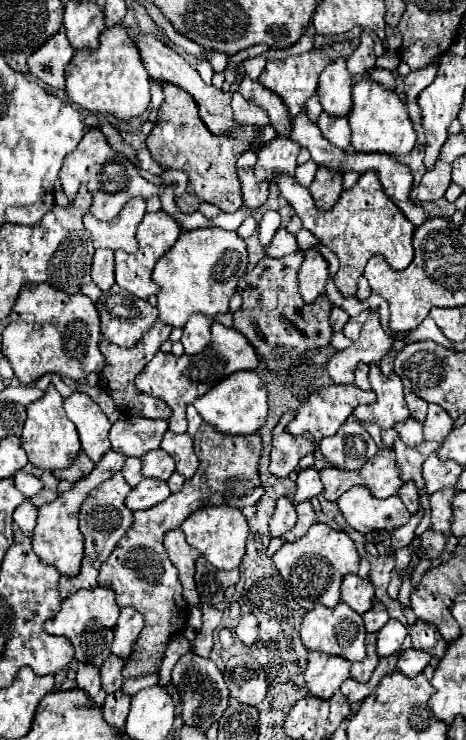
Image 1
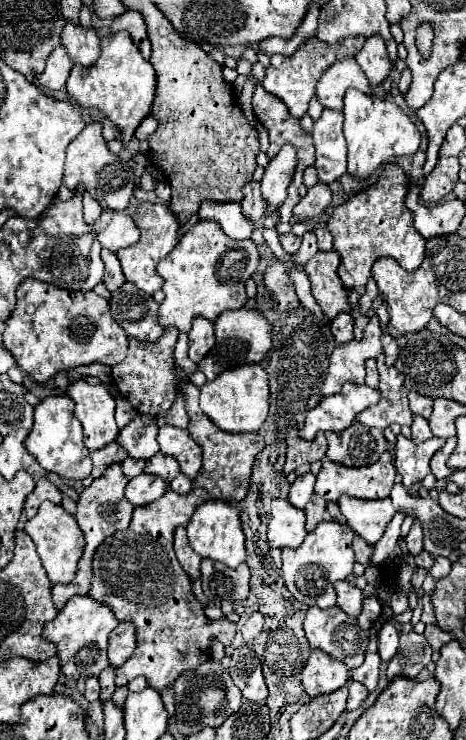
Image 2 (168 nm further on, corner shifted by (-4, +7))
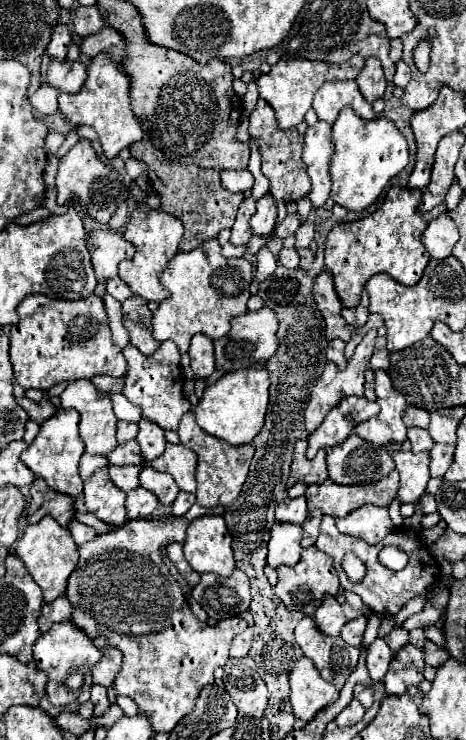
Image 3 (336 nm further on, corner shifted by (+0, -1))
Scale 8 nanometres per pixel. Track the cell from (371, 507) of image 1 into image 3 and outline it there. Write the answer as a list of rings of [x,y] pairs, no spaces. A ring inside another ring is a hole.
[[[364,505],[346,517],[338,517],[336,527],[338,531],[360,537],[370,545],[380,543],[388,533],[394,531],[388,509],[376,505]]]

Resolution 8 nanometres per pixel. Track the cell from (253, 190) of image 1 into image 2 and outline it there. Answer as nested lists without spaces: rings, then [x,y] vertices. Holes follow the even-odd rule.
[[[252,181],[242,191],[244,191],[244,201],[240,203],[242,205],[242,215],[246,215],[246,219],[250,219],[254,223],[260,221],[266,215],[266,203],[260,195],[260,183]]]

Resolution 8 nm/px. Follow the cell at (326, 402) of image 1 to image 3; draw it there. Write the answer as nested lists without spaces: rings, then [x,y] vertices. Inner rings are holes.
[[[344,397],[308,435],[306,457],[312,459],[318,449],[342,443],[358,423],[378,415],[378,411],[380,407],[376,401],[368,401],[366,397]]]

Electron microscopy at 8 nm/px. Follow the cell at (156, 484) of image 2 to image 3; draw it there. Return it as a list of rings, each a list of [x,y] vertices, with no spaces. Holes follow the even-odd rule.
[[[136,487],[126,495],[126,511],[130,519],[150,517],[156,511],[156,507],[158,507],[156,495],[152,495],[152,491],[144,487]]]

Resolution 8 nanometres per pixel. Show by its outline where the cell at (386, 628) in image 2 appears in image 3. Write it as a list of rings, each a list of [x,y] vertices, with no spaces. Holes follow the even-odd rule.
[[[378,637],[368,647],[368,673],[370,673],[370,679],[372,681],[382,681],[386,671],[388,671],[390,661],[392,661],[392,651],[390,651],[388,643],[382,637]]]

